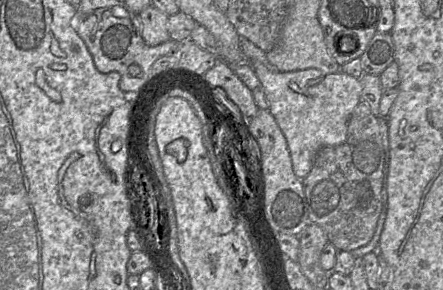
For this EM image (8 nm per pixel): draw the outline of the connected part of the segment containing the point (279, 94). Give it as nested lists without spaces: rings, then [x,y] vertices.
[[[261,63],[250,64],[264,89],[269,111],[286,138],[293,172],[299,179],[304,179],[322,147],[345,142],[349,120],[361,101],[361,78],[341,70],[324,73],[310,68],[292,72],[272,72]]]

